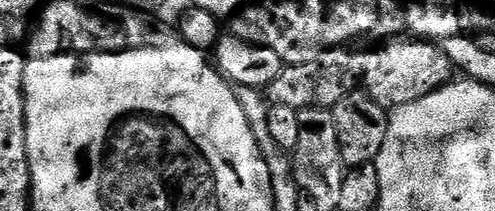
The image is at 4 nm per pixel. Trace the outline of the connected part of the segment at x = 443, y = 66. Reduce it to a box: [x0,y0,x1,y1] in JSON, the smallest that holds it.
[363,37,454,111]

